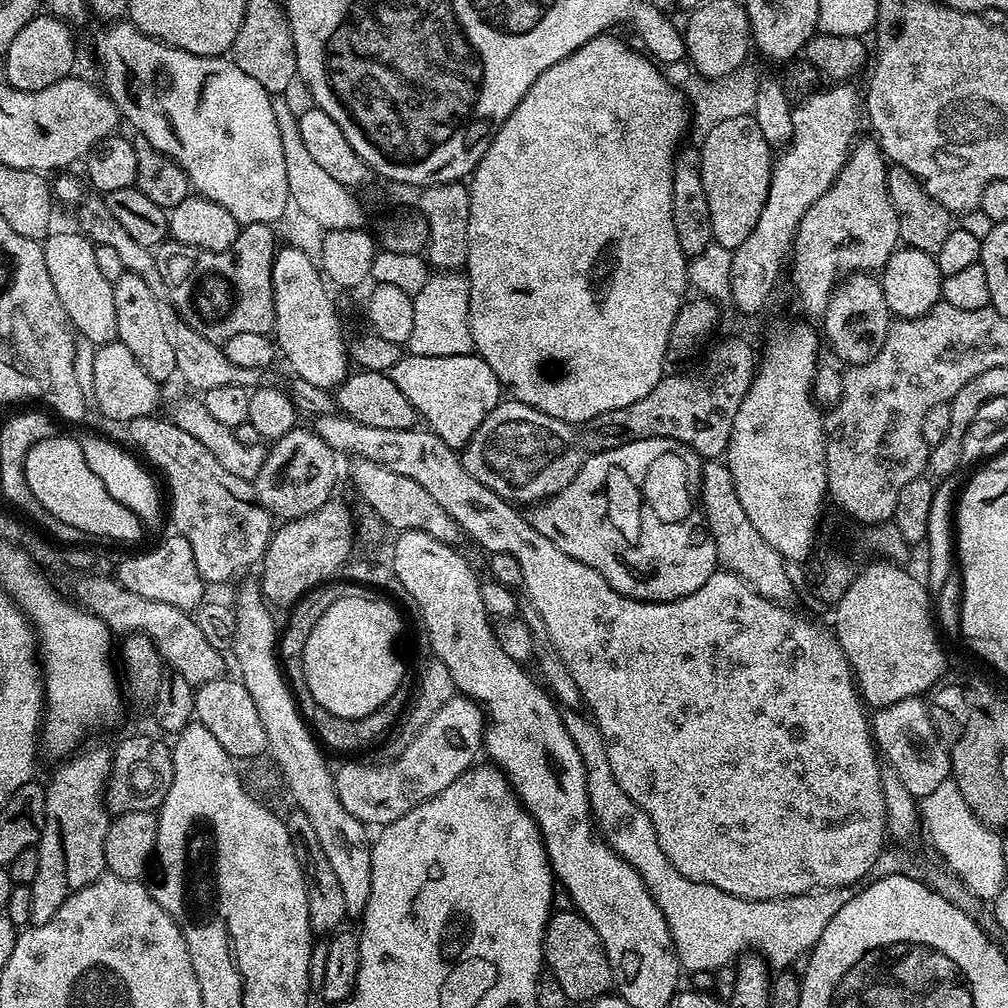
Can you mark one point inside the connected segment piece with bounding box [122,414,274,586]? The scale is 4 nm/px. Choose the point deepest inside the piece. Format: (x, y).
(218, 513)

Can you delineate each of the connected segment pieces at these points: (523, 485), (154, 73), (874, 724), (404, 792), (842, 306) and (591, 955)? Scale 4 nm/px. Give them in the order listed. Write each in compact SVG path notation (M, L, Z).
M504 398L478 426L472 441L464 445L462 463L482 486L502 499L532 506L559 494L578 474L582 455L572 432L573 425L539 412L521 400Z
M116 22L108 28L96 40L96 52L100 55L100 64L104 67L104 80L108 86L107 95L120 109L123 119L128 120L140 131L139 135L150 142L158 150L162 150L175 164L182 166L182 170L188 175L188 183L199 195L205 196L210 202L218 202L225 210L230 210L234 218L242 226L245 224L271 224L283 221L285 212L290 208L290 193L288 191L288 159L284 153L285 129L280 129L280 120L276 117L276 108L272 105L273 97L264 89L262 82L254 82L246 70L242 70L231 59L224 56L199 56L190 54L181 48L172 48L169 44L163 44L153 36L137 30L131 22Z
M911 696L902 702L894 702L885 708L875 709L870 716L870 733L879 755L886 761L887 767L894 769L898 778L902 778L902 786L906 786L906 790L910 790L912 796L917 798L928 796L934 790L938 790L938 786L944 780L949 779L948 750L940 743L940 736L936 733L936 727L928 713L928 705L920 696Z
M463 694L452 696L450 702L446 702L446 706L442 706L442 710L438 710L438 714L430 718L430 722L406 745L403 752L392 758L396 760L390 761L389 764L344 764L340 769L337 767L334 779L336 793L342 806L365 826L392 824L398 818L402 818L402 814L417 808L422 801L437 796L446 786L450 786L450 782L454 782L457 777L473 767L472 759L475 758L476 751L481 751L485 727L486 713L475 700L469 700Z
M859 270L848 274L848 277L841 279L836 287L832 289L828 305L822 317L823 335L832 343L832 348L841 356L842 359L848 360L844 362L863 362L874 358L874 354L878 350L882 350L884 339L888 333L888 325L890 323L890 313L888 311L888 303L886 302L886 294L884 293L884 285L879 279L876 280L871 271Z
M553 911L548 922L548 931L544 933L544 959L547 971L558 982L558 986L562 986L569 1002L587 1002L609 995L613 987L612 967L608 964L602 942L594 926L590 926L590 922L579 912L567 911Z

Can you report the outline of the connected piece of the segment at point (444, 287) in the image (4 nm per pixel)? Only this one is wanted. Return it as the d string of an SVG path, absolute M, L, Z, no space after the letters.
M444 270L439 274L433 275L428 279L426 284L422 286L422 290L412 296L412 305L414 306L414 330L410 334L406 345L407 351L414 356L467 356L473 351L472 343L472 327L468 319L470 318L470 286L468 285L467 275L460 270Z

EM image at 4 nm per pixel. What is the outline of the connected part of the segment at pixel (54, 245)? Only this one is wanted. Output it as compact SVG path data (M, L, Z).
M56 230L43 241L46 270L50 270L50 282L54 282L54 290L58 294L61 306L64 307L64 315L68 317L71 327L79 335L81 332L92 346L111 344L116 340L113 283L107 281L99 270L98 258L95 257L97 245L93 244L83 231L75 231Z

